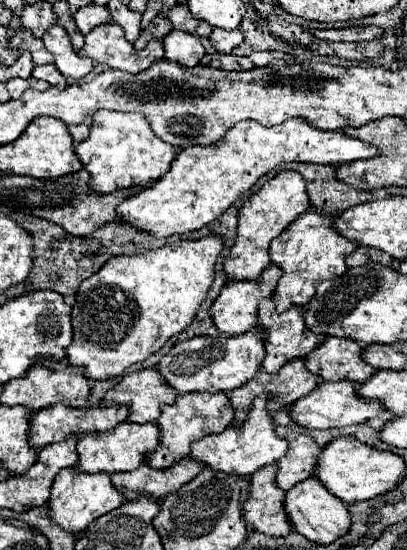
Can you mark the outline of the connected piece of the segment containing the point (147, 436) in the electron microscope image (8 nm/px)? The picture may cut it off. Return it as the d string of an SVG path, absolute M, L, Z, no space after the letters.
M123 421L115 429L109 429L105 433L93 433L95 441L89 441L89 433L79 437L77 451L79 451L79 463L77 467L85 473L117 473L117 471L133 471L139 465L145 463L145 457L151 449L157 449L161 443L161 433L159 425L155 423L131 423Z

